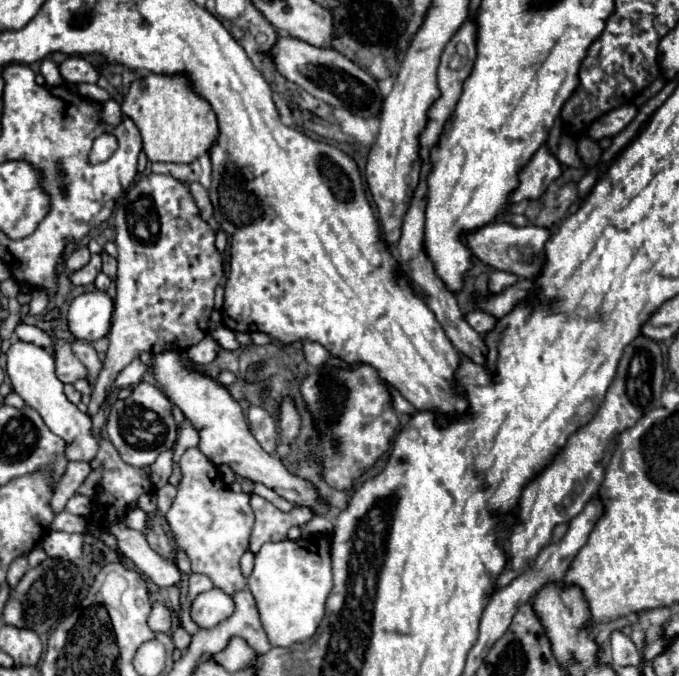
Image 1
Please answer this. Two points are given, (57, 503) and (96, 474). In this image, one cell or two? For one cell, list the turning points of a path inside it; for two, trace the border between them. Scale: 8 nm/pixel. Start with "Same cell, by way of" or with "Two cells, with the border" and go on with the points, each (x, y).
Two cells, with the border (76, 493), (78, 488), (86, 480), (86, 478), (89, 476), (93, 469)

